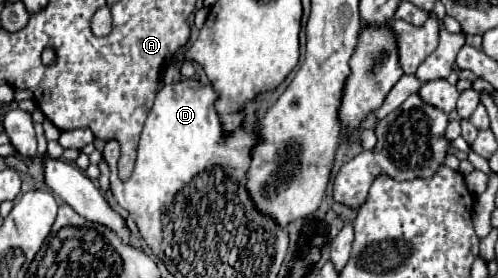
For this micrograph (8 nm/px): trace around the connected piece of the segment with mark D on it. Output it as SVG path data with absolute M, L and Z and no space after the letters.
M193 79L161 85L143 125L135 169L127 183L119 181L119 143L107 141L105 145L103 157L111 169L113 197L135 219L141 237L159 259L163 259L163 215L167 215L167 207L175 203L175 195L179 195L191 179L199 179L199 175L203 175L203 171L211 171L211 167L223 167L227 175L235 175L239 183L245 183L251 147L257 137L255 133L245 133L243 129L237 129L233 135L225 137L213 101L213 87Z

